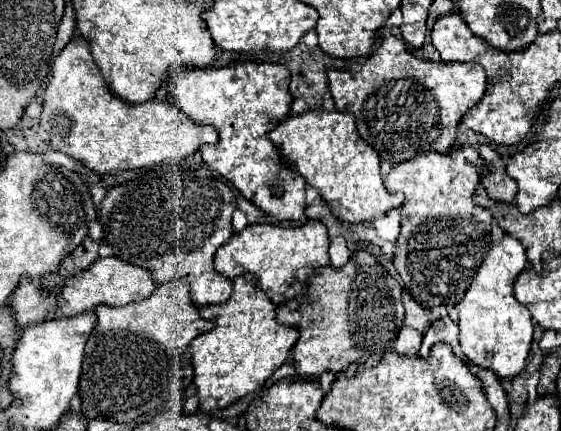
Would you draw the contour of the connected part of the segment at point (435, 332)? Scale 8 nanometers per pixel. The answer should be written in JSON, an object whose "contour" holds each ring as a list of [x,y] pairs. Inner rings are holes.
{"contour":[[[448,316],[436,320],[436,322],[428,328],[428,332],[424,334],[422,348],[420,348],[418,356],[420,356],[420,358],[428,358],[430,348],[432,348],[436,342],[446,342],[446,344],[450,344],[456,356],[462,354],[460,344],[458,344],[458,326],[456,326]]]}

